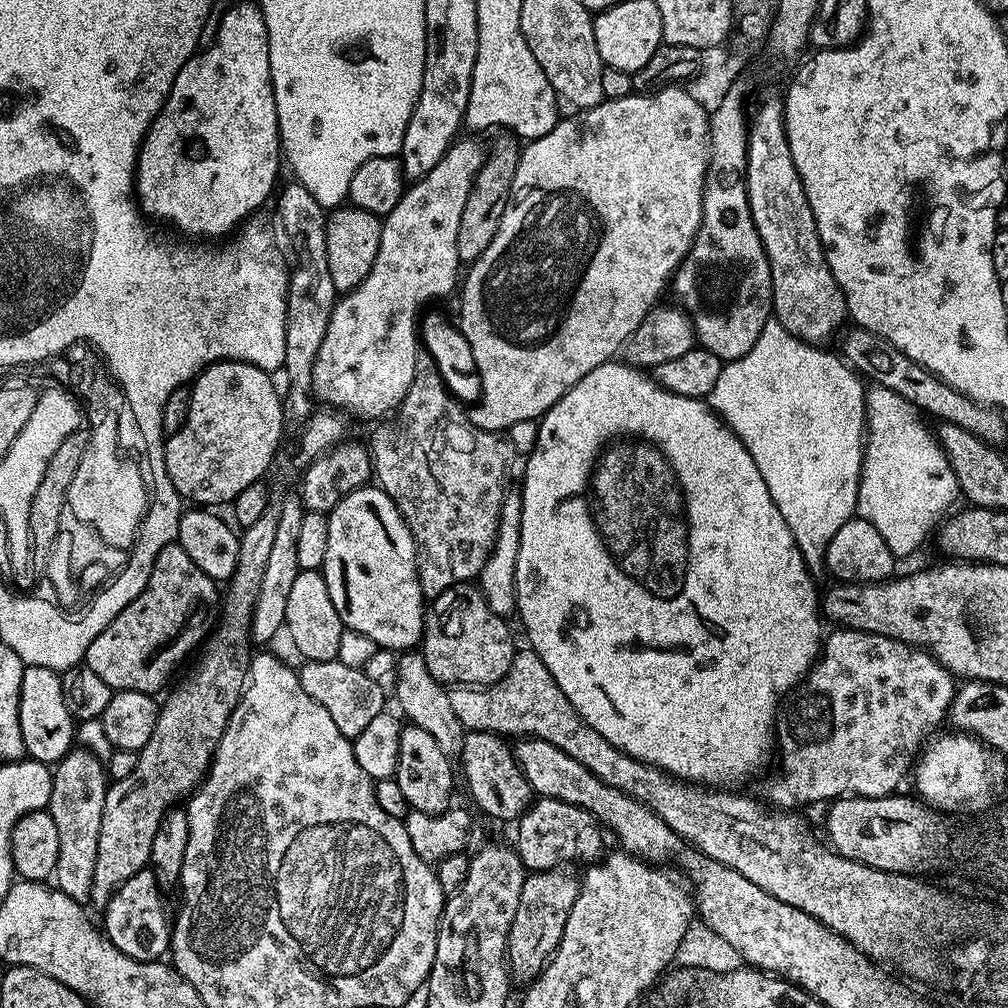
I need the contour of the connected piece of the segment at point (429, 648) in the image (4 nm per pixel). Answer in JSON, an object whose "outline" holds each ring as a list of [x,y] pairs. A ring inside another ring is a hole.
{"outline":[[[475,583],[450,586],[426,612],[422,655],[430,674],[445,686],[496,684],[510,670],[514,647],[509,621],[494,614]]]}

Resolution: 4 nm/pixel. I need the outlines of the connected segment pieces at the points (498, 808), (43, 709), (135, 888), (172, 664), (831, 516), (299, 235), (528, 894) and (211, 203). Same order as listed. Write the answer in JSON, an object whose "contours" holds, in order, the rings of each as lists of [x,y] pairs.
{"contours":[[[[465,731],[458,760],[464,763],[464,780],[468,783],[473,802],[496,820],[516,822],[528,811],[534,793],[508,743],[505,737],[494,732]]],[[[27,666],[22,674],[20,687],[20,729],[25,753],[43,764],[55,765],[74,747],[72,727],[74,721],[70,710],[66,710],[66,698],[62,698],[61,673],[46,666]]],[[[146,866],[134,878],[130,878],[120,888],[112,893],[108,900],[104,912],[103,931],[108,940],[122,954],[126,954],[135,960],[147,960],[156,962],[161,959],[160,956],[169,951],[170,948],[170,920],[164,917],[164,900],[162,889],[156,875],[153,874],[151,867]]],[[[179,543],[171,544],[158,554],[146,590],[90,642],[83,663],[117,692],[134,690],[156,694],[171,678],[172,671],[205,643],[217,612],[217,581],[198,570]]],[[[769,318],[766,326],[762,326],[762,334],[758,334],[758,342],[754,342],[754,346],[750,346],[750,350],[746,354],[742,354],[742,358],[725,363],[722,374],[718,374],[718,383],[714,385],[714,390],[710,390],[710,394],[706,398],[708,407],[713,409],[716,415],[728,425],[730,431],[740,439],[742,446],[746,446],[750,458],[754,458],[754,466],[758,466],[758,474],[762,474],[762,482],[766,482],[766,490],[770,490],[770,498],[774,498],[774,506],[778,506],[782,518],[786,518],[786,526],[790,526],[793,544],[802,554],[808,571],[816,578],[820,578],[822,574],[825,575],[825,560],[830,538],[834,538],[834,534],[838,534],[838,530],[842,530],[844,523],[857,515],[856,499],[858,498],[860,467],[864,461],[864,445],[866,443],[865,381],[837,353],[836,357],[834,353],[827,352],[824,348],[827,347],[799,340],[797,336],[790,334],[790,330],[786,330],[786,326],[782,326],[779,320]]],[[[294,182],[281,192],[280,202],[276,206],[276,220],[284,227],[284,232],[296,251],[296,264],[300,267],[297,272],[295,269],[289,275],[286,298],[286,354],[282,372],[283,375],[288,375],[284,422],[289,429],[303,429],[310,415],[308,407],[314,404],[310,395],[314,362],[318,358],[322,338],[326,338],[326,326],[330,326],[330,314],[338,299],[326,262],[325,219],[325,208],[314,202],[314,196],[305,187]]],[[[567,871],[532,872],[524,877],[518,911],[514,913],[514,922],[510,926],[506,953],[510,976],[516,984],[518,982],[521,986],[527,986],[534,983],[562,942],[566,918],[580,893],[580,880],[564,872]]],[[[252,3],[238,4],[230,9],[220,20],[212,45],[208,49],[206,48],[197,51],[196,55],[191,56],[186,62],[186,66],[182,66],[182,70],[178,70],[162,110],[154,118],[152,125],[149,126],[148,133],[144,135],[144,141],[140,144],[140,157],[136,160],[136,187],[134,192],[138,197],[139,207],[149,217],[161,216],[162,219],[177,224],[184,232],[201,232],[204,236],[220,236],[223,232],[229,231],[228,233],[231,233],[237,225],[247,221],[251,217],[248,215],[271,194],[272,187],[276,184],[276,175],[280,172],[280,164],[282,168],[282,149],[278,114],[276,113],[276,99],[274,98],[272,75],[270,74],[268,31],[266,30],[264,15],[260,13],[259,7]]]]}

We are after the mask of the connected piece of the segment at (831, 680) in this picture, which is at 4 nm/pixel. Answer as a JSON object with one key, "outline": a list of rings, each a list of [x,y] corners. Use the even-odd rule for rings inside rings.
{"outline":[[[846,627],[836,631],[840,632],[823,637],[820,655],[811,672],[801,679],[776,714],[774,740],[778,745],[778,760],[780,756],[784,763],[784,777],[773,786],[772,796],[784,810],[795,809],[799,800],[808,804],[811,800],[831,802],[849,794],[853,797],[893,795],[916,751],[918,756],[922,745],[933,735],[931,732],[945,723],[948,707],[956,695],[957,681],[931,652],[912,644],[904,650],[902,641],[896,646],[893,636],[857,632]]]}

